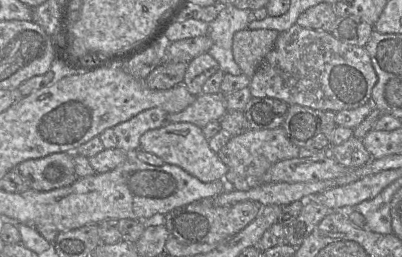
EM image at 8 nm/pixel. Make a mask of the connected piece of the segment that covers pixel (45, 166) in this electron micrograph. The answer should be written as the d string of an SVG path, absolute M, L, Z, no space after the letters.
M58 152L21 162L17 169L31 189L50 191L69 186L77 180L74 153Z

